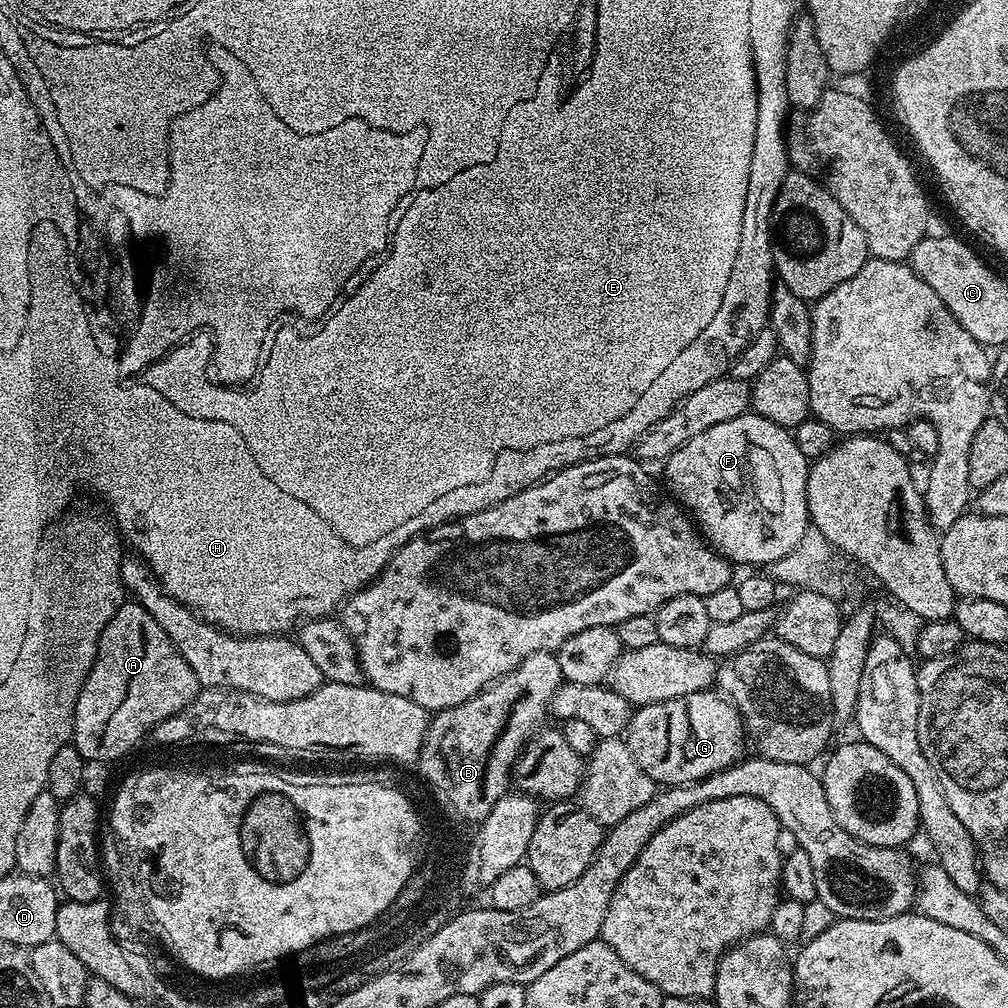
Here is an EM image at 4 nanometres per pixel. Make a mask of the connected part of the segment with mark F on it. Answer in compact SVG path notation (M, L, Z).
M751 410L738 418L730 418L730 422L722 422L719 426L710 426L710 430L704 430L702 434L698 434L698 438L690 438L690 442L686 442L686 446L674 450L674 454L670 454L670 458L663 461L662 464L664 476L668 479L669 485L667 484L667 487L670 489L671 495L677 501L682 502L683 507L690 513L709 545L715 548L725 560L736 566L739 566L739 564L763 564L763 566L769 566L785 556L791 556L795 553L796 548L802 542L803 536L810 531L810 521L808 519L809 467L810 461L808 457L802 454L795 435L789 429L757 416Z

